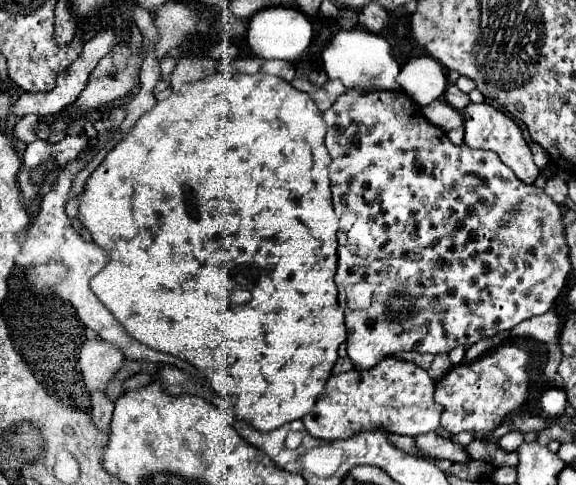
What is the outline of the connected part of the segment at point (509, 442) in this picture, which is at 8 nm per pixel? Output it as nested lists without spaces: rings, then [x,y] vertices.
[[[513,431],[513,433],[507,433],[505,437],[499,439],[499,447],[505,452],[510,453],[511,451],[515,451],[515,449],[521,445],[521,441],[523,441],[523,433]]]

